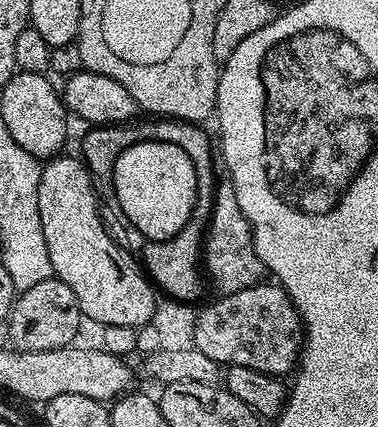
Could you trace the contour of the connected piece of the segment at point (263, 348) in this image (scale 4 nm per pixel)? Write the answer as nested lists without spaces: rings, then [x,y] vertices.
[[[261,282],[229,296],[221,295],[209,308],[199,309],[192,344],[221,366],[237,364],[274,377],[284,374],[280,372],[291,373],[297,367],[302,347],[300,311],[286,289],[279,283],[268,283]]]

